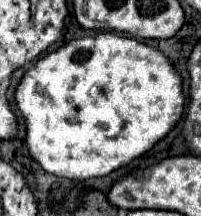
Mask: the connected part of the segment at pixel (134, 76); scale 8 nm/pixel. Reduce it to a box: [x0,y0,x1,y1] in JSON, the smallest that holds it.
[16,31,184,181]

